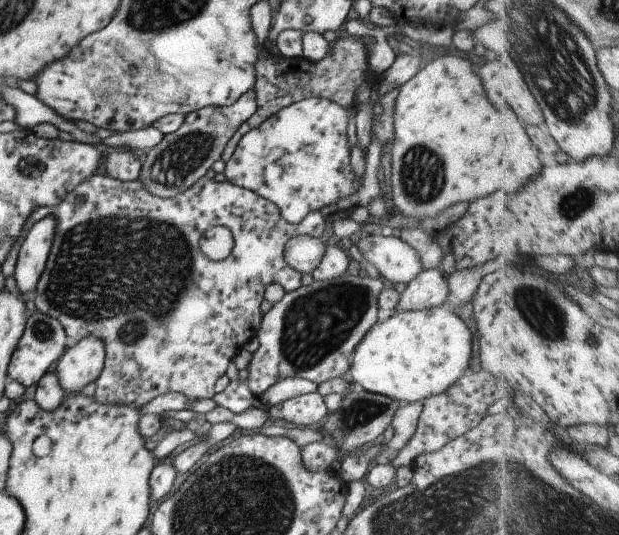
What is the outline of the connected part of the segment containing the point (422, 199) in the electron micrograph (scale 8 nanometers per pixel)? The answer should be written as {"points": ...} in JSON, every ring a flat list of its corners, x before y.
{"points":[[443,55,427,63,423,69,419,69,417,75,413,75,407,83,404,83,398,91,398,97,395,99,395,109,393,109,393,147,391,147,391,193,389,198,393,200,395,209,401,212,405,217,415,217,419,221,427,217,437,217,443,213,449,205,461,203,461,201,473,201,479,197,487,197,495,191,513,191,517,193,526,188,530,181,538,178,543,173,543,161,541,161,541,150,539,146,529,137,525,125,517,117,513,109,495,109,483,91,483,85,479,77,473,73,471,63,468,59,462,59,457,55]]}

